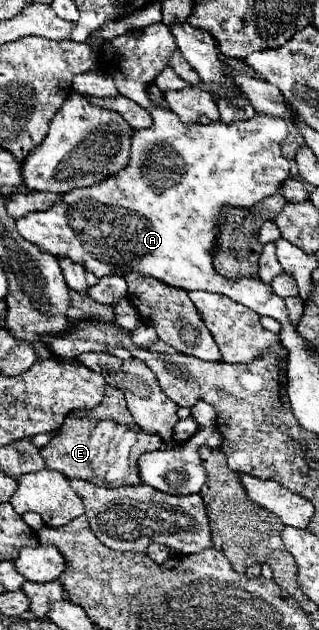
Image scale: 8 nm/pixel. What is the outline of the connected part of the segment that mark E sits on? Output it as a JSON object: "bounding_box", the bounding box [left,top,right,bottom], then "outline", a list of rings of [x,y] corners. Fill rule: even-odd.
{"bounding_box":[41,385,163,487],"outline":[[[107,385],[103,401],[95,409],[73,411],[73,415],[65,417],[63,425],[55,431],[53,439],[47,443],[47,447],[41,449],[41,457],[45,459],[45,465],[49,469],[63,473],[67,479],[83,479],[99,487],[121,487],[141,483],[137,471],[137,457],[145,451],[155,451],[159,447],[163,447],[161,437],[139,431],[139,427],[131,419],[123,391]],[[107,463],[111,467],[127,467],[127,469],[109,469]]]}

